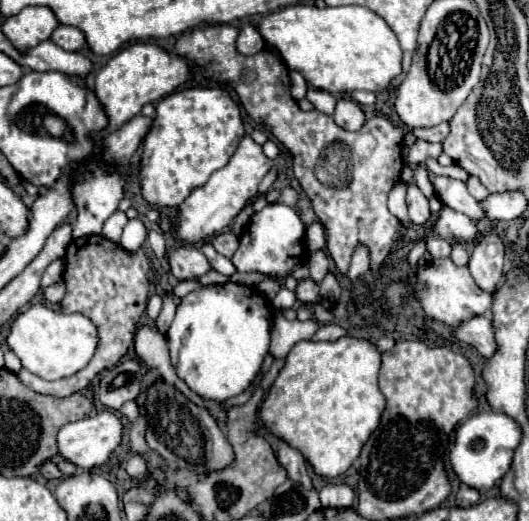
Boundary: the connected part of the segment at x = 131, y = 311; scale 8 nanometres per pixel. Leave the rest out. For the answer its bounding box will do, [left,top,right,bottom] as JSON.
[17,236,149,396]

